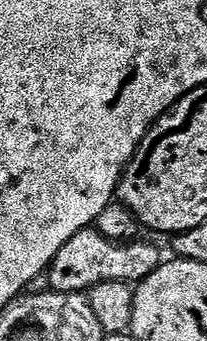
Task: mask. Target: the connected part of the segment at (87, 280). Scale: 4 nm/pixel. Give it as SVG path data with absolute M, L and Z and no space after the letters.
M94 227L82 228L53 258L45 280L48 280L50 291L90 293L91 289L105 282L138 282L158 270L161 257L159 248L144 238L136 238L124 245L115 244L96 232Z

